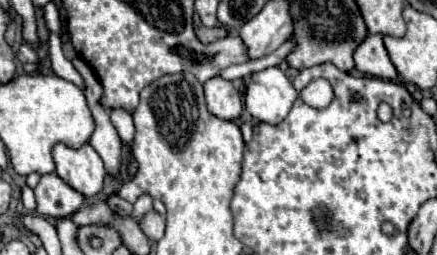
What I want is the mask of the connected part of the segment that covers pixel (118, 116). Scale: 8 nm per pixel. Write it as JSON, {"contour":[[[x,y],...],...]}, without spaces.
{"contour":[[[113,108],[113,110],[111,110],[111,124],[113,124],[115,130],[119,132],[123,144],[131,146],[131,144],[133,144],[133,134],[135,134],[133,116],[131,116],[125,108]]]}

